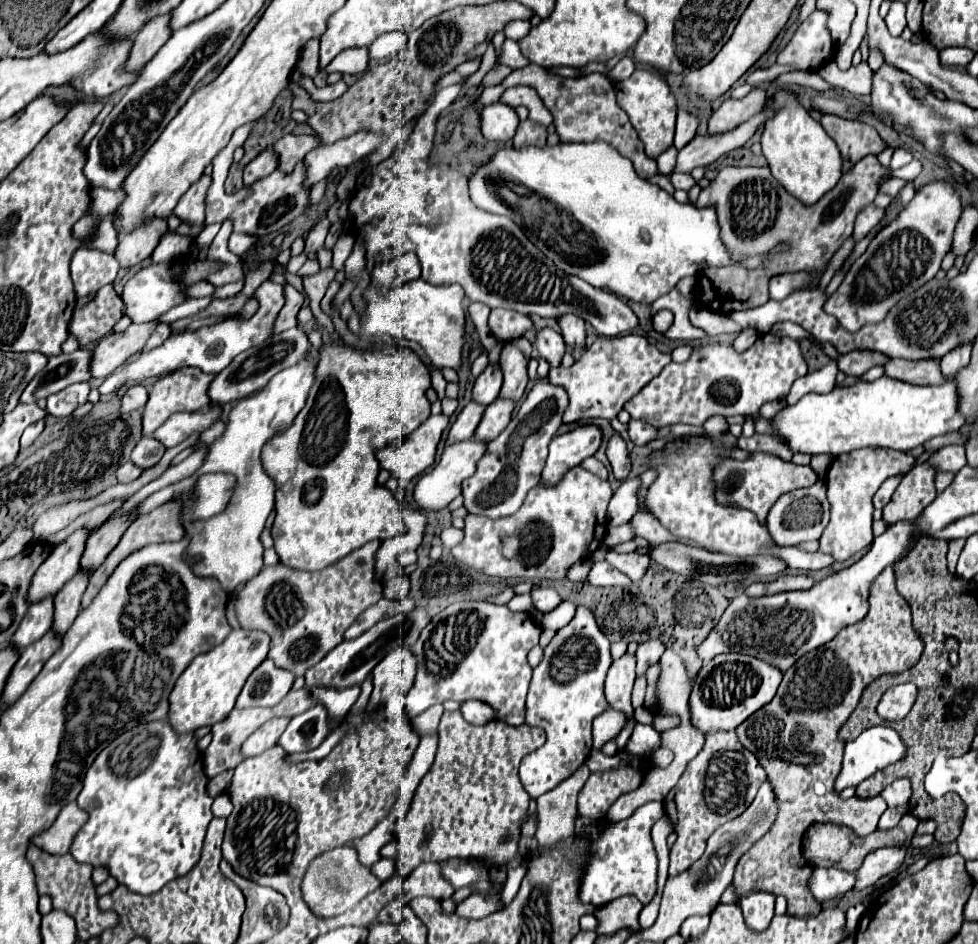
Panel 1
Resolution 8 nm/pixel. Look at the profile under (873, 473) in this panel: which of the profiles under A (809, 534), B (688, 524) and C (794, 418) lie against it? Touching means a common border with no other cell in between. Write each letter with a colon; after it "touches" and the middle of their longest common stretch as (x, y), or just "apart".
A: touches (829, 509)
B: touches (827, 554)
C: touches (853, 450)

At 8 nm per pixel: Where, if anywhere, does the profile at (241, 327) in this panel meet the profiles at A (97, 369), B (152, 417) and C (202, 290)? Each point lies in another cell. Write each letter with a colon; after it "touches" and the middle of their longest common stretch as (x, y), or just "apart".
A: touches (122, 365)
B: touches (189, 366)
C: apart

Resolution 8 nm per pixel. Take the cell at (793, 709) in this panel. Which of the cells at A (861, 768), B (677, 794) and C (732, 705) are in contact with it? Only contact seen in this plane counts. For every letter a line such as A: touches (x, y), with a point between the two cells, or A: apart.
A: touches (839, 770)
B: touches (751, 753)
C: touches (763, 706)

